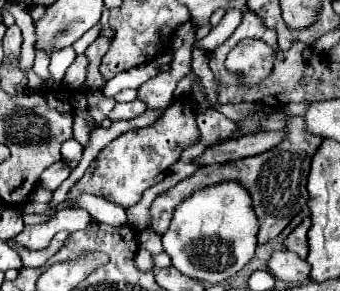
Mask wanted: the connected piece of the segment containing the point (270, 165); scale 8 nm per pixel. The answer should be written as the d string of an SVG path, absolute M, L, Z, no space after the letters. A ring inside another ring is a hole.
M299 115L289 117L287 123L285 123L285 137L279 145L275 145L275 149L269 149L267 153L253 155L253 157L247 157L247 159L223 163L223 165L199 167L191 177L177 183L167 193L159 195L151 205L151 229L155 233L163 235L169 229L175 207L183 199L193 195L195 191L223 183L223 181L239 181L239 183L243 183L243 187L251 195L253 211L255 211L255 217L259 221L257 243L263 245L263 243L275 239L291 223L291 219L295 215L299 215L299 211L307 205L307 201L309 201L307 175L309 175L311 157L313 157L313 153L317 151L319 145L321 145L321 137L315 137L315 135L309 135L309 133L303 131L303 117L299 117Z

